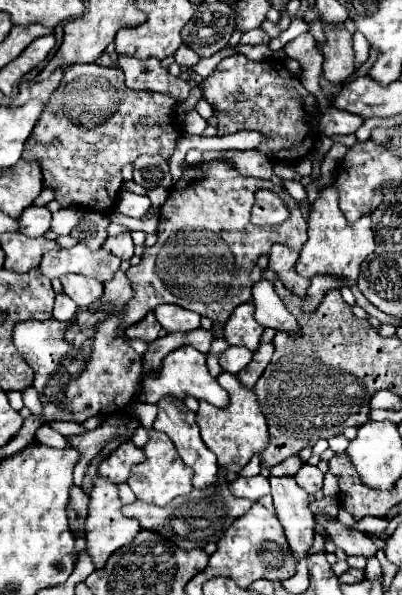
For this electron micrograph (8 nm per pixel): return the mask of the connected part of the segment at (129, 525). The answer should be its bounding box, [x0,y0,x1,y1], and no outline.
[86,475,140,567]

